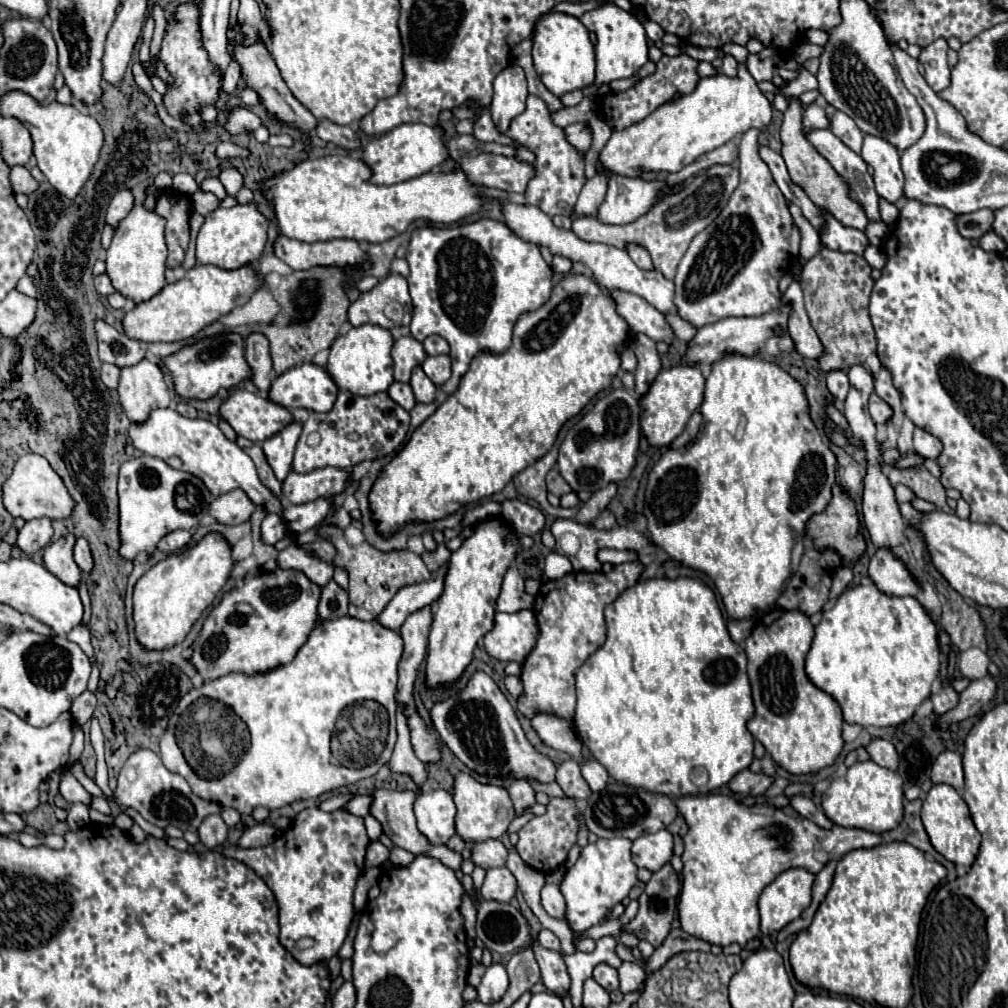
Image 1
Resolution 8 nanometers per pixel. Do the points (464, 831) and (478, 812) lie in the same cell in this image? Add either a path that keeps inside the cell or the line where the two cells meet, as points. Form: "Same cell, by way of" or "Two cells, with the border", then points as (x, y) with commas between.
Same cell, by way of (466, 819)

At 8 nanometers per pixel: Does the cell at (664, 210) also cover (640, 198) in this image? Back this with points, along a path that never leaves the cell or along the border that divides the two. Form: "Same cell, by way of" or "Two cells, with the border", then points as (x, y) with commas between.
Two cells, with the border (596, 217), (597, 221), (605, 225), (628, 225), (646, 215), (665, 197), (678, 193), (683, 189)

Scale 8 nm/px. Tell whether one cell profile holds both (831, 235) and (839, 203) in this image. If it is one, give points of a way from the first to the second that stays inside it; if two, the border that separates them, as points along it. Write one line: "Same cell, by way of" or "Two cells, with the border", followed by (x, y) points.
Two cells, with the border (824, 211), (828, 211), (833, 215), (841, 225), (865, 232)

